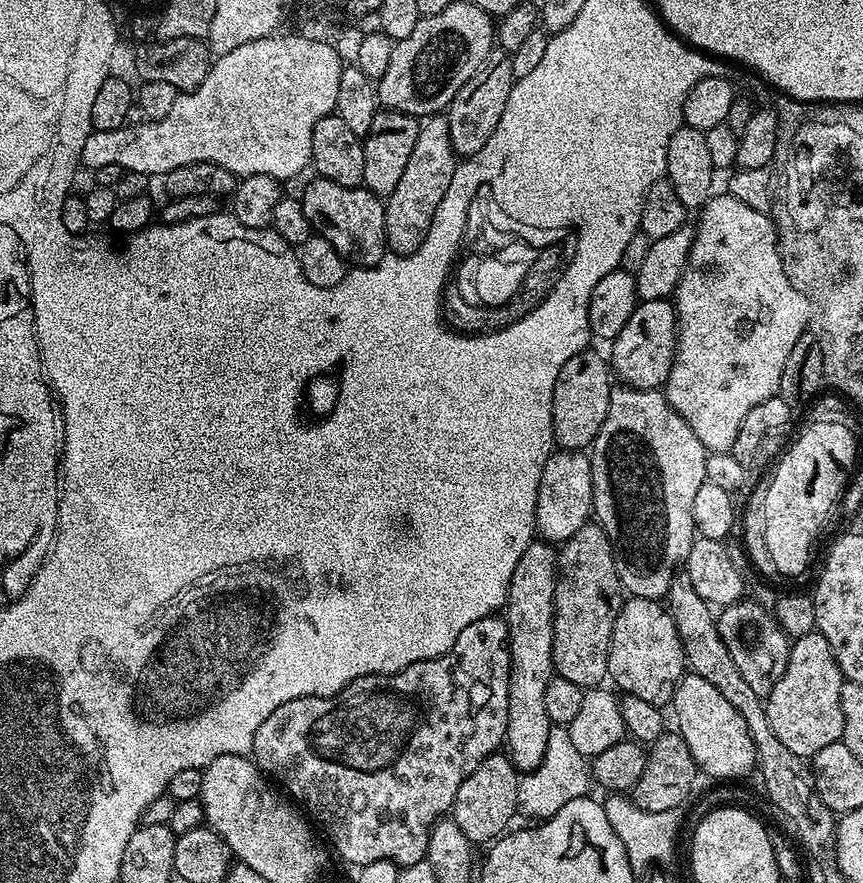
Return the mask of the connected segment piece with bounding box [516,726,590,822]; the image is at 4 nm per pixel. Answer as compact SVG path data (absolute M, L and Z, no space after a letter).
M554 726L550 730L550 742L546 742L546 754L542 762L532 772L519 777L516 807L521 813L537 816L535 819L543 822L558 814L566 802L589 795L588 784L590 785L590 768L586 757L574 750L574 742L570 742L567 727Z

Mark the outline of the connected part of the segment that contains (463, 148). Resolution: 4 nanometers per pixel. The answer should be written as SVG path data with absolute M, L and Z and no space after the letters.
M489 62L462 85L458 94L454 94L454 98L448 103L446 115L452 150L457 157L473 156L478 154L478 150L482 150L482 146L486 146L486 138L494 134L494 126L498 126L498 118L502 118L502 110L506 110L506 102L510 102L513 83L511 63Z

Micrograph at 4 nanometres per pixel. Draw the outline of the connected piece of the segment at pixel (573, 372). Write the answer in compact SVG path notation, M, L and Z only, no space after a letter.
M592 351L574 354L574 358L570 358L562 370L558 370L558 382L554 382L552 439L564 450L587 449L596 439L598 430L602 430L602 422L606 422L608 417L614 376L609 361Z

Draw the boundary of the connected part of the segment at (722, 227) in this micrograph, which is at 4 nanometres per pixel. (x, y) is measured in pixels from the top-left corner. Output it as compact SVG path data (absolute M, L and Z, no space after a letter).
M713 194L699 209L700 221L694 224L688 265L676 284L676 353L668 380L662 386L670 407L698 436L709 453L728 452L738 438L742 418L754 406L766 402L780 390L782 370L794 342L810 328L810 301L786 278L776 243L776 226L767 212L759 212L738 198Z

